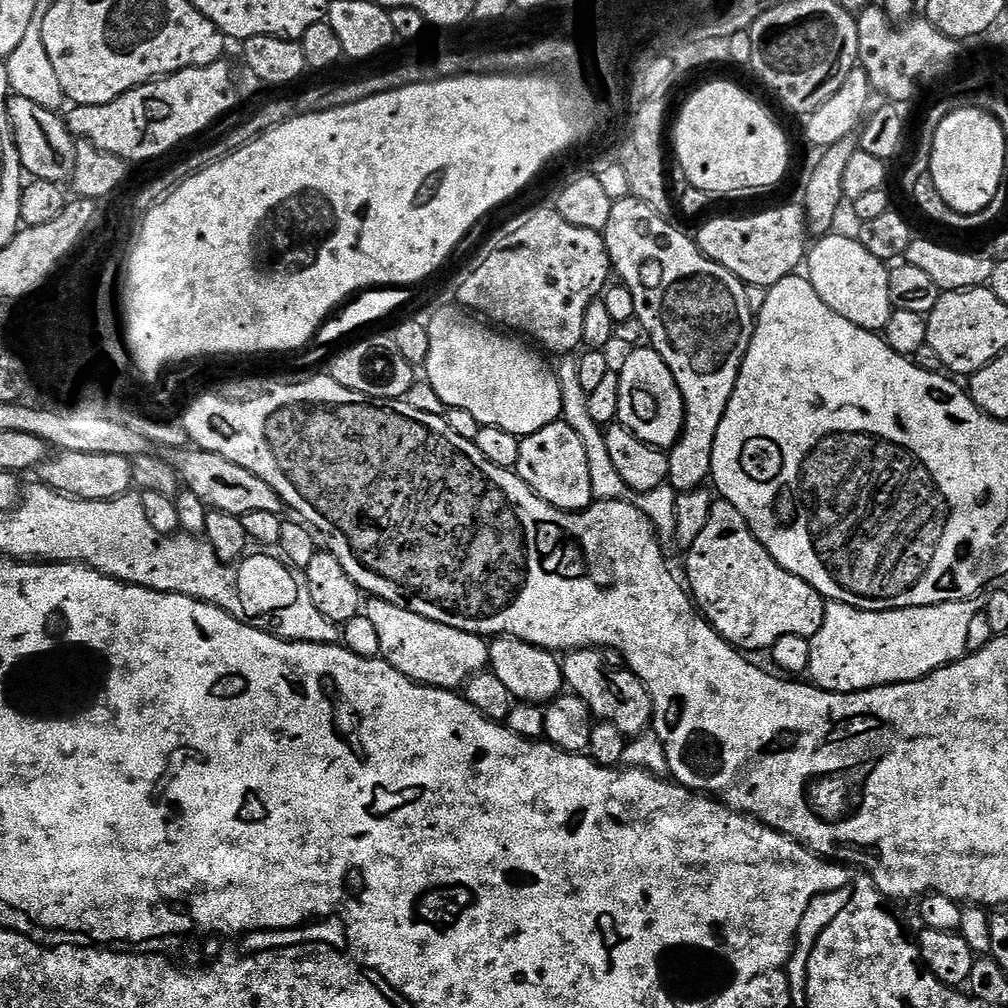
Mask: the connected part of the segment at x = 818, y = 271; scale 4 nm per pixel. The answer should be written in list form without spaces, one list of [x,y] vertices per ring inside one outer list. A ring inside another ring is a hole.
[[[825,234],[809,247],[806,253],[806,275],[818,290],[818,298],[830,306],[842,318],[868,332],[883,333],[890,314],[894,311],[890,302],[888,268],[885,261],[874,258],[855,235],[836,236]]]

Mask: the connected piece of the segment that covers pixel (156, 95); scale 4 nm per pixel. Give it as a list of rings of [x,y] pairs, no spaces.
[[[223,59],[205,68],[184,68],[172,76],[166,76],[151,84],[143,84],[131,88],[126,94],[114,98],[114,102],[106,102],[102,106],[82,106],[77,104],[67,109],[66,123],[69,132],[76,140],[88,140],[98,150],[114,154],[119,160],[156,160],[164,156],[175,144],[204,132],[208,124],[224,116],[236,104],[236,80]]]

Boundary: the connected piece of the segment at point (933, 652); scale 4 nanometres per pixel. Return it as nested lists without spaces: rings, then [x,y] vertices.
[[[979,599],[955,600],[954,602],[942,602],[934,606],[918,606],[917,608],[892,608],[889,612],[867,612],[861,608],[855,608],[849,604],[838,604],[828,602],[824,605],[824,621],[818,630],[818,634],[814,634],[810,639],[810,666],[807,675],[810,677],[811,683],[823,690],[823,692],[861,692],[862,690],[870,690],[871,688],[881,688],[887,684],[905,684],[911,680],[920,680],[923,676],[928,676],[932,672],[936,672],[940,668],[946,667],[948,664],[955,664],[957,660],[964,659],[968,652],[968,636],[970,621],[974,619],[974,614],[978,614],[982,610],[982,604]]]

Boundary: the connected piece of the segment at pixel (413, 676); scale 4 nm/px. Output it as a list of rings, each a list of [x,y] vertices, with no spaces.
[[[375,598],[365,601],[364,614],[370,622],[374,622],[380,656],[390,666],[394,666],[394,670],[406,674],[406,678],[414,682],[431,688],[460,690],[475,672],[485,671],[489,667],[489,641],[475,632],[458,630],[454,626],[422,618],[422,614],[414,614],[402,606]]]

